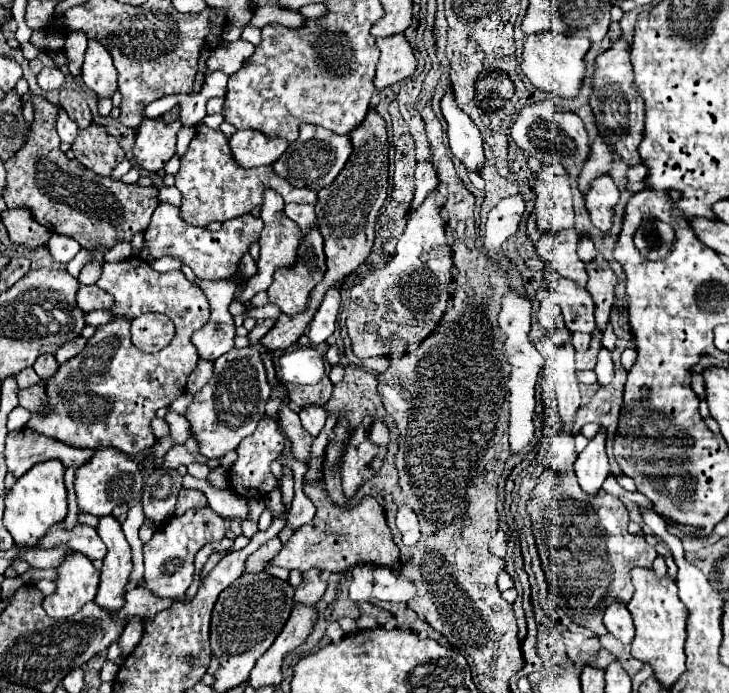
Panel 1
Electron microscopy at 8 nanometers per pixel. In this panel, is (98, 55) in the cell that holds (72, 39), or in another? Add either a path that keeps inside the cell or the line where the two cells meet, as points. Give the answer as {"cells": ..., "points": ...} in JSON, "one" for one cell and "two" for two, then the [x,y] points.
{"cells":"two","points":[[80,74],[81,67],[84,61],[84,56],[88,47],[88,38]]}

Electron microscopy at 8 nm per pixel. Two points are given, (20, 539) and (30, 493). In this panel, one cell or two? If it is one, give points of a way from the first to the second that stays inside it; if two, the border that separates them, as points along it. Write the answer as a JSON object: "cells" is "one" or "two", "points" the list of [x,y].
{"cells":"one","points":[[28,516]]}

